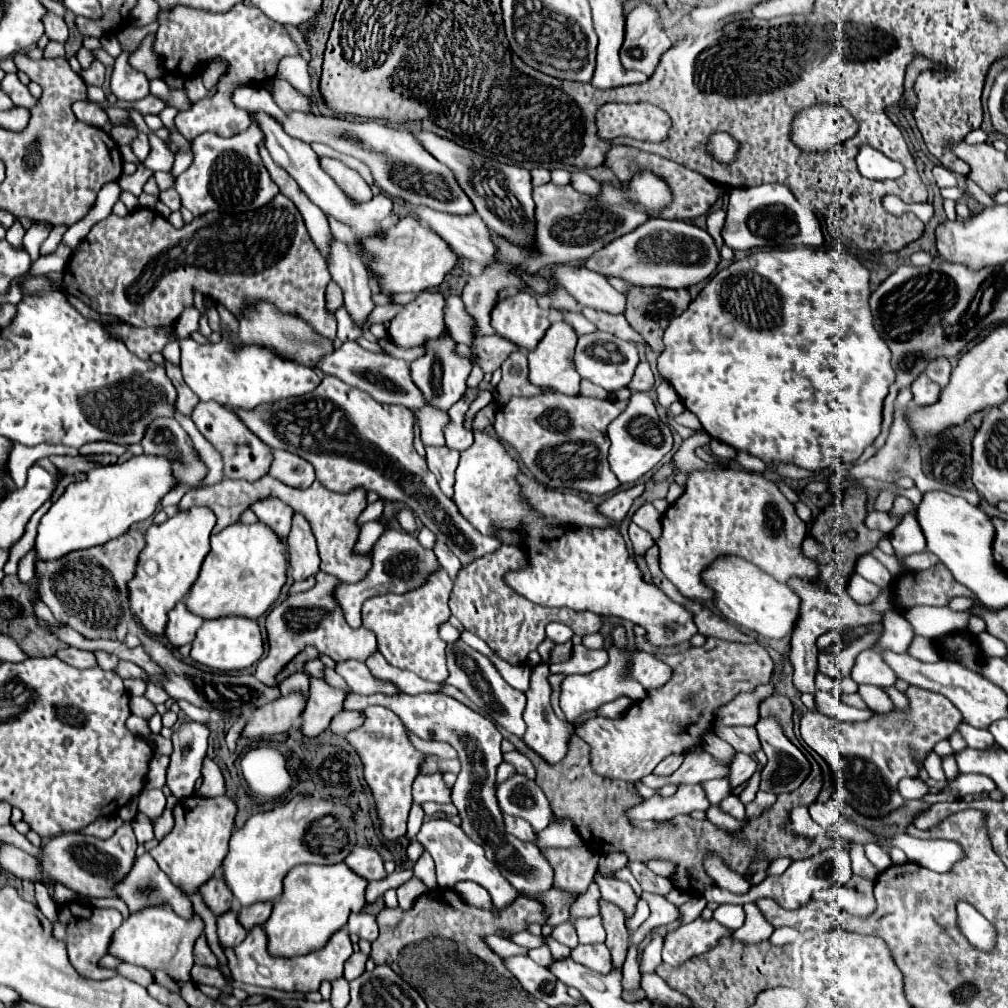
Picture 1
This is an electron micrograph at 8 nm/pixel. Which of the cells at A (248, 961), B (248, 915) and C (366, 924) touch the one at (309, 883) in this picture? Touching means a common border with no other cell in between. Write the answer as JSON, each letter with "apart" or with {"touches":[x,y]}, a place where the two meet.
{"A":{"touches":[296,955]},"B":{"touches":[270,914]},"C":{"touches":[352,913]}}

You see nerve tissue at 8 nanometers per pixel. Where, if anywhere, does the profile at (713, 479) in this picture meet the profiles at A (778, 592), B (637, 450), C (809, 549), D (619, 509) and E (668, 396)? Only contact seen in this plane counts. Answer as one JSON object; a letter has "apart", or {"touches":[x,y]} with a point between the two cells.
{"A":{"touches":[740,558]},"B":"apart","C":{"touches":[802,552]},"D":"apart","E":"apart"}

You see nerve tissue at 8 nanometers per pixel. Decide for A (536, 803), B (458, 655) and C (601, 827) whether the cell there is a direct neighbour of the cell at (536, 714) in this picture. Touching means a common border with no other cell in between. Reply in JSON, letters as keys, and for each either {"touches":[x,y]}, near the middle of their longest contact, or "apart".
{"A":"apart","B":{"touches":[522,714]},"C":{"touches":[544,758]}}

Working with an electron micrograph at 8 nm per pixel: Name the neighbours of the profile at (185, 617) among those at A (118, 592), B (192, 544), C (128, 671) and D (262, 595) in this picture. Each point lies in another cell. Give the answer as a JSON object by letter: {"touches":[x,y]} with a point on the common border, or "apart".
{"A":"apart","B":{"touches":[168,613]},"C":"apart","D":{"touches":[192,611]}}

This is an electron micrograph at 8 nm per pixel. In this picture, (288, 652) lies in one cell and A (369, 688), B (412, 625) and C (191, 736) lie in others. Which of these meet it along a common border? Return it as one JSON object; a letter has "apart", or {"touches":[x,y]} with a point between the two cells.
{"A":{"touches":[351,658]},"B":{"touches":[374,636]},"C":"apart"}

